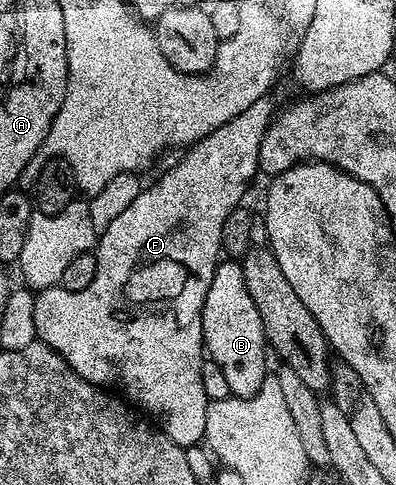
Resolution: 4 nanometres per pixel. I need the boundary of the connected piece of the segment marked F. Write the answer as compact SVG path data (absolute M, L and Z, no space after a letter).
M269 96L256 99L248 111L240 111L236 119L228 119L216 131L212 131L201 141L194 142L185 150L186 153L155 185L147 184L140 195L130 204L126 210L113 223L108 223L106 229L101 230L98 244L96 246L96 279L84 287L84 291L68 291L63 289L61 284L54 283L51 289L46 289L41 294L35 296L36 303L36 331L37 340L43 341L52 351L66 360L68 367L80 375L88 383L99 386L107 391L117 391L131 406L137 407L147 418L152 419L153 424L161 429L172 443L183 447L199 444L206 436L206 416L208 415L208 400L203 384L201 383L201 367L204 360L204 346L202 344L202 312L204 311L204 299L208 295L208 287L212 287L214 272L220 264L220 254L222 248L222 232L224 231L224 219L232 215L234 209L243 204L242 196L246 193L246 188L250 185L250 180L254 176L259 176L258 160L260 159L260 143L264 143L264 135L270 127L270 122L276 116L276 108L270 102Z

